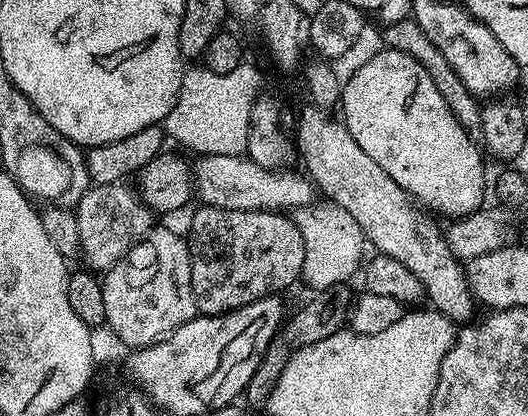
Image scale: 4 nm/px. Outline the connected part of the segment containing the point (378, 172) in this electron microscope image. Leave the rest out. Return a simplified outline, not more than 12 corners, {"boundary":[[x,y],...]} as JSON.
{"boundary":[[308,105],[294,146],[327,202],[418,277],[453,324],[472,290],[442,227],[339,118]]}

